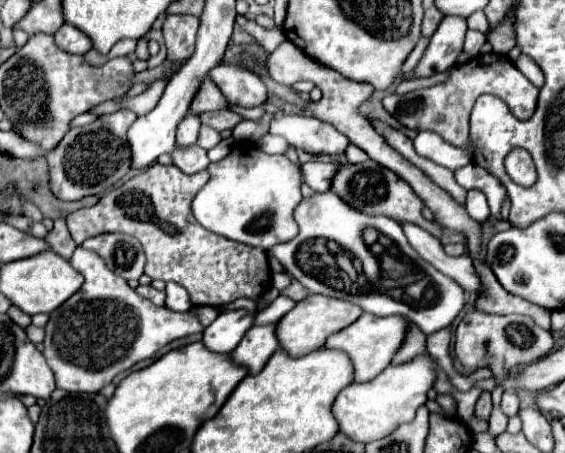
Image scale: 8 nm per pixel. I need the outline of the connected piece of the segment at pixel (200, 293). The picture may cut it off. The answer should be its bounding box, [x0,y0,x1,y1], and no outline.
[70,165,270,307]

